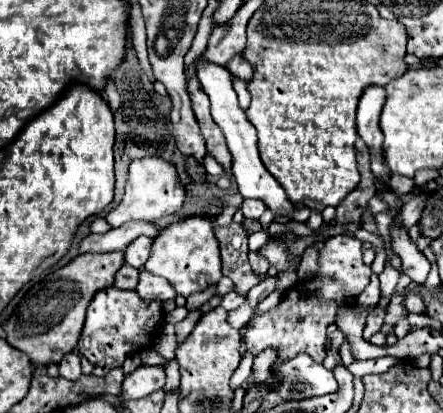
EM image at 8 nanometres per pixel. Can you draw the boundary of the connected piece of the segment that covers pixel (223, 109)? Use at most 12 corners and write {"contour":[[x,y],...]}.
{"contour":[[197,58],[211,116],[233,154],[243,198],[305,222],[263,166],[257,132],[237,104],[229,70]]}

